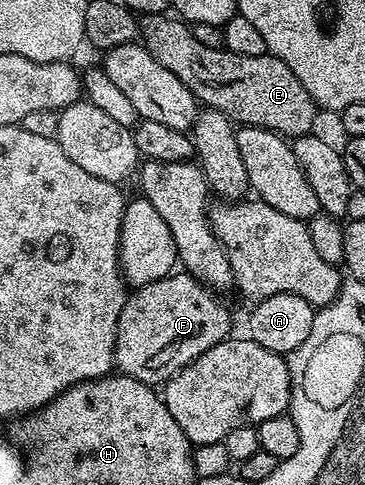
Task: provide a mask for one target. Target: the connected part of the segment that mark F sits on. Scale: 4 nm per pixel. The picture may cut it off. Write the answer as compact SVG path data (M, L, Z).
M184 270L140 285L128 297L117 327L115 368L118 373L135 378L144 384L164 385L166 380L199 354L207 354L211 346L223 342L230 335L233 320L222 297L203 282Z

